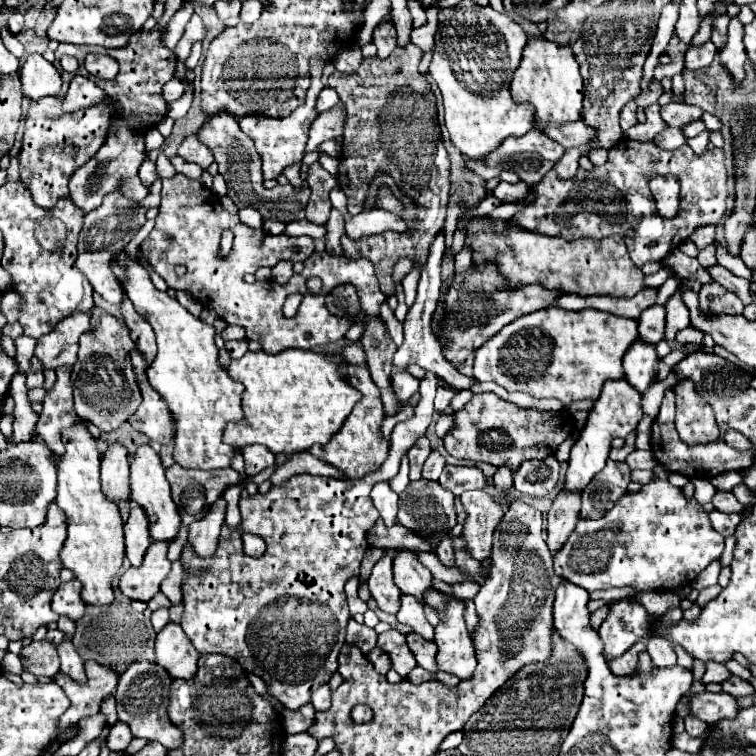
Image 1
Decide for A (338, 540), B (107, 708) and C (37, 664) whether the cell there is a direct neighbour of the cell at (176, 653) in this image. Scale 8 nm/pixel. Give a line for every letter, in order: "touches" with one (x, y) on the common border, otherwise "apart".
A: touches (188, 637)
B: apart
C: apart

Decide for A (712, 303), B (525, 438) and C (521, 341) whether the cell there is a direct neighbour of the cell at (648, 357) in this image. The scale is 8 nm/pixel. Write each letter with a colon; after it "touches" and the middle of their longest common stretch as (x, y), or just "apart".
A: apart
B: apart
C: touches (623, 357)

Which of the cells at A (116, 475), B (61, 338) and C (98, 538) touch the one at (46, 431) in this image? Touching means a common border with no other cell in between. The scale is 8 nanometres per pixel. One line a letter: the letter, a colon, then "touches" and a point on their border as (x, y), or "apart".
A: apart
B: touches (62, 366)
C: touches (62, 442)

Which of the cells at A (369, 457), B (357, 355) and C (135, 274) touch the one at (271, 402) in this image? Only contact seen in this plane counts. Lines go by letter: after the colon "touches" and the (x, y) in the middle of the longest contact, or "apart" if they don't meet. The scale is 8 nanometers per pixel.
A: touches (332, 436)
B: touches (344, 358)
C: touches (240, 407)

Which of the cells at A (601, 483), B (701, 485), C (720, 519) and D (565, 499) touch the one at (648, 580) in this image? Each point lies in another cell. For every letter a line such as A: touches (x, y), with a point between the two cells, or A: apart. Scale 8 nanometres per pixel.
A: touches (605, 511)
B: touches (697, 501)
C: touches (714, 528)
D: touches (567, 537)

